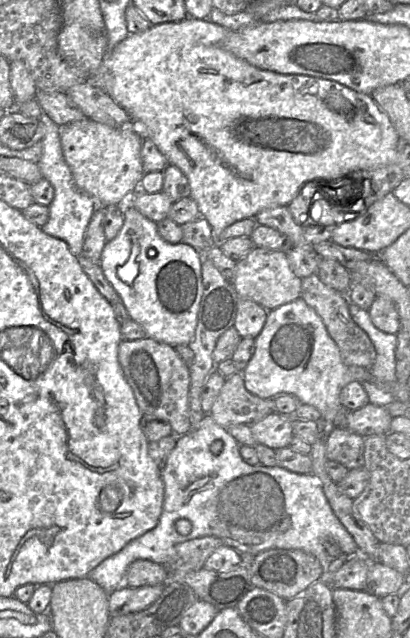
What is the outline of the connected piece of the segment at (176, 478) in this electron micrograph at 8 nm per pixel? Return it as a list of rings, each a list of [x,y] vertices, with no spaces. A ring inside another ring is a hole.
[[[204,415],[198,426],[177,437],[176,445],[161,471],[161,477],[164,484],[164,500],[157,525],[130,541],[119,552],[103,560],[88,575],[107,593],[126,586],[124,585],[126,571],[134,561],[145,559],[166,565],[173,557],[176,545],[205,536],[220,539],[223,545],[234,548],[248,559],[270,549],[302,550],[319,560],[323,572],[328,571],[331,562],[335,559],[325,550],[324,541],[327,537],[333,538],[346,555],[359,555],[355,540],[334,514],[323,492],[321,482],[313,473],[297,474],[279,466],[247,464],[240,456],[240,444],[210,415]],[[214,441],[223,443],[218,455],[210,451]],[[180,519],[186,519],[191,523],[191,530],[187,535],[180,534],[176,529],[176,522]]]

